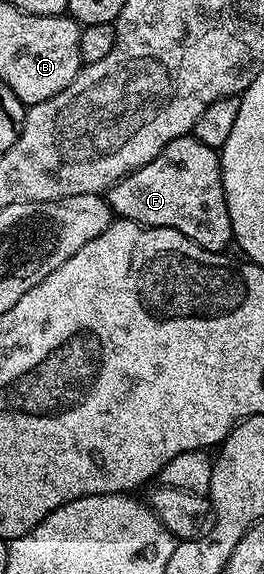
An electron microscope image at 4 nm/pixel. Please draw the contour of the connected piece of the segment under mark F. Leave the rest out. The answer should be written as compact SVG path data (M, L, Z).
M191 133L171 141L159 157L124 175L109 188L107 202L116 218L135 221L144 227L175 229L208 251L224 252L228 248L225 246L233 243L218 148L203 145Z

